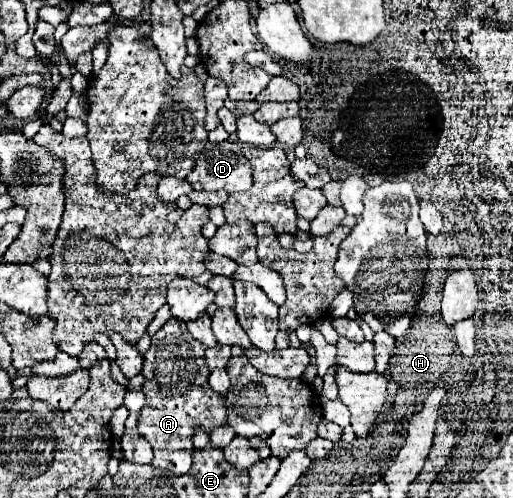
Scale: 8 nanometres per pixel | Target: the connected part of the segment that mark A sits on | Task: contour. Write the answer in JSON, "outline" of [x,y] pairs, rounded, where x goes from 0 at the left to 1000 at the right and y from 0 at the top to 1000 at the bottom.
{"outline":[[[341,639],[326,643],[326,651],[298,675],[294,699],[283,707],[279,731],[279,779],[283,815],[271,827],[267,863],[302,904],[298,936],[322,940],[337,952],[357,952],[372,940],[376,920],[376,871],[396,859],[411,867],[427,859],[442,843],[439,799],[411,791],[404,775],[407,743],[396,719],[400,695],[365,671],[357,647]]]}

